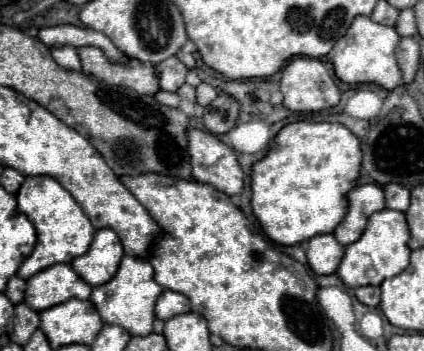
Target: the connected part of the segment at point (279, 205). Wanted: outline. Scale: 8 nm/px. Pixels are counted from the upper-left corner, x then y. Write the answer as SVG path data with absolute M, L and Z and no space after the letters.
M294 122L284 126L274 138L270 152L252 168L252 210L270 240L292 246L310 240L322 232L334 232L348 210L346 194L360 176L362 150L360 140L342 124L330 122Z

